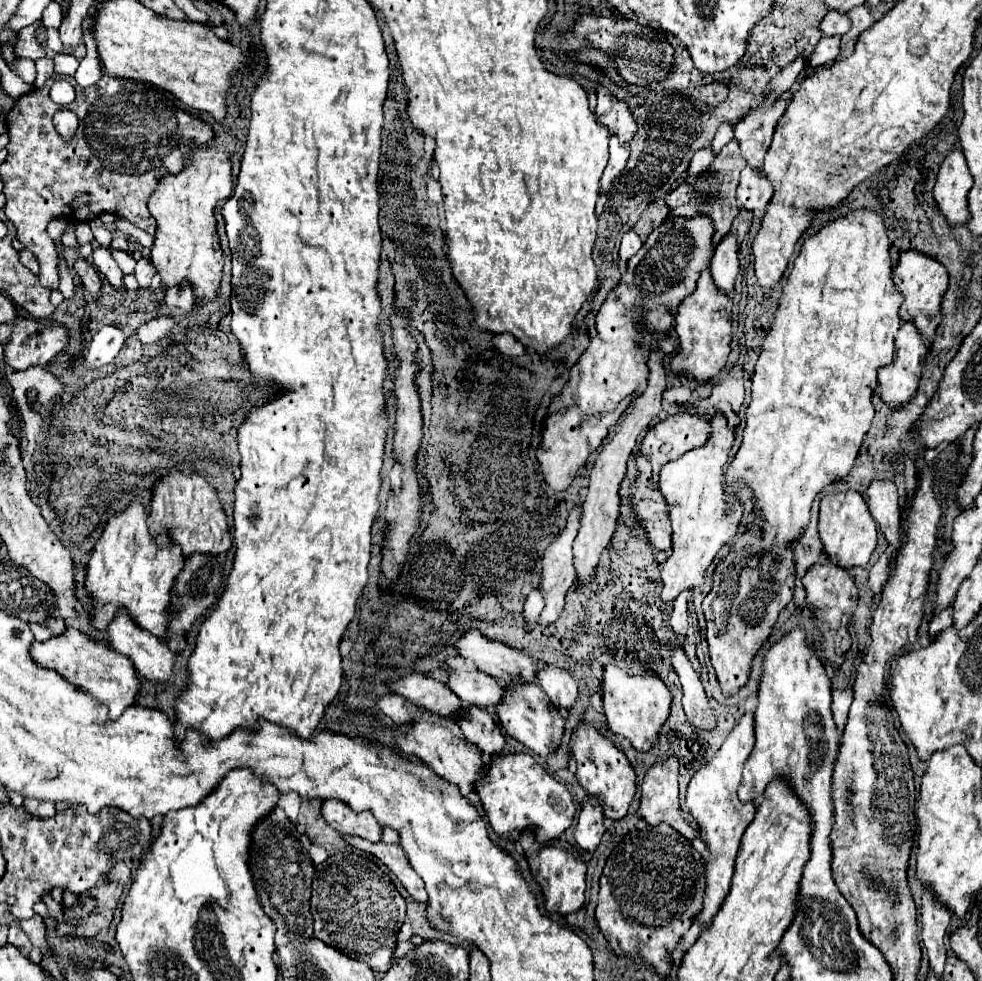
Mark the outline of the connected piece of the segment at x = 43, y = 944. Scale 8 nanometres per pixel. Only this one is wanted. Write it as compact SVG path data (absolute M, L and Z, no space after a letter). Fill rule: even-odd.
M35 915L33 919L29 921L19 921L19 925L23 927L23 931L27 933L27 937L31 939L33 947L41 951L43 957L49 957L49 943L45 939L45 925L43 925L43 919L39 915Z

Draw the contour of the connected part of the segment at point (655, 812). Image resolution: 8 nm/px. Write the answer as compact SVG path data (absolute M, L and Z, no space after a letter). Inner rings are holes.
M669 757L665 763L653 765L641 785L641 807L639 813L647 825L667 823L683 837L693 841L699 831L691 827L679 807L679 787L677 787L677 757Z

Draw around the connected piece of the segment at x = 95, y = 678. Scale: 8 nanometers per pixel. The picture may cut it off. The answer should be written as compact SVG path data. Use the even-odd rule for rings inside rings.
M65 629L63 635L51 637L49 641L43 641L43 643L33 641L29 653L31 653L31 659L39 667L57 671L71 685L91 693L93 699L107 705L111 719L117 719L129 705L133 705L133 699L139 691L139 681L135 677L135 667L133 667L131 659L113 651L105 643L97 645L97 653L89 653L85 649L79 649L79 633L75 629ZM75 639L77 639L77 643L75 643Z

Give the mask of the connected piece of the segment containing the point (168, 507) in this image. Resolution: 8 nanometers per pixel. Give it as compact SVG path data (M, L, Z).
M171 473L155 485L147 527L151 537L161 535L161 531L169 531L169 539L181 547L183 557L191 557L193 553L219 555L231 549L227 517L217 499L217 491L197 473Z

